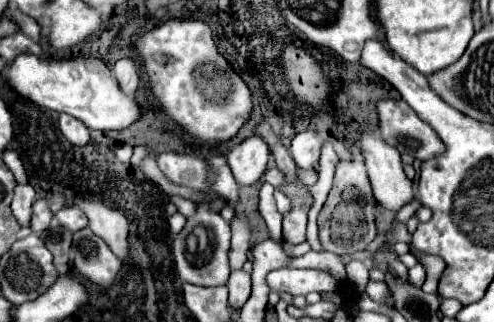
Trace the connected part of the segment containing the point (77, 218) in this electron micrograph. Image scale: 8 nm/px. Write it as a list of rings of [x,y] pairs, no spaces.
[[[63,206],[55,212],[55,216],[57,216],[59,224],[71,232],[77,232],[87,226],[87,218],[85,218],[85,214],[81,214],[79,206]]]

